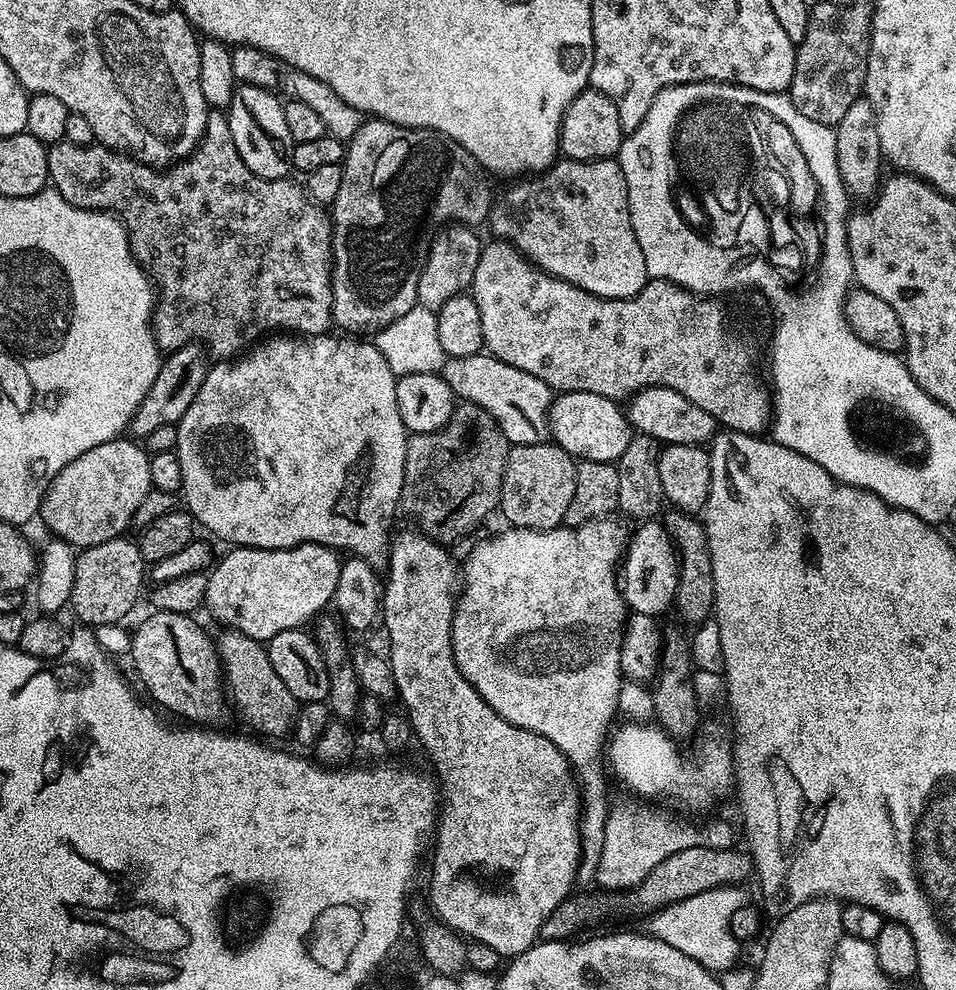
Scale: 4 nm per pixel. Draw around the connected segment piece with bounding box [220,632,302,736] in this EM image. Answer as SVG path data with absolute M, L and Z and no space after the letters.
M228 632L224 635L224 640L220 642L220 653L231 695L233 692L239 704L266 733L274 736L291 733L296 727L297 714L302 706L275 673L263 643L240 633Z

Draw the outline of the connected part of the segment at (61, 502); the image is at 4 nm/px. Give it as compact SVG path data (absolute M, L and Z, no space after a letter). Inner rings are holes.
M122 438L107 440L62 468L44 492L38 513L53 537L83 550L123 535L134 510L152 490L149 453L136 444Z

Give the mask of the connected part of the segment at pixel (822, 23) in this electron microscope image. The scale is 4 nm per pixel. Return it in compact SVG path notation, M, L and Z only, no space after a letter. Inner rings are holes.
M821 2L810 9L806 38L796 45L796 61L794 62L794 78L790 95L794 106L806 114L806 118L814 118L814 122L838 125L850 106L865 95L864 83L868 73L868 54L872 49L872 15L874 8L868 4L828 4Z

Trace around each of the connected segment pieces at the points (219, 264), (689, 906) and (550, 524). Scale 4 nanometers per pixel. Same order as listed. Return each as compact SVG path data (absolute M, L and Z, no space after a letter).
M209 111L208 125L204 128L200 147L183 162L177 163L171 170L156 171L147 164L139 164L136 160L123 154L117 154L103 146L82 148L61 142L48 148L48 179L54 191L62 198L66 198L66 202L79 208L88 208L91 212L111 214L123 224L124 230L128 234L128 245L132 251L132 257L144 269L149 281L158 289L158 295L155 297L150 315L150 331L153 340L156 341L156 347L161 353L171 354L179 351L180 348L187 348L195 344L200 346L209 344L216 358L232 358L243 353L249 345L259 341L261 337L273 330L287 330L292 334L318 336L327 333L331 329L328 327L333 327L332 222L329 213L313 200L301 185L299 188L292 178L267 180L261 176L255 176L250 170L250 166L246 166L246 162L242 162L242 154L238 154L238 146L234 146L234 134L230 134L230 122L223 111Z
M719 886L706 890L702 894L694 894L694 898L686 898L682 902L674 902L670 906L660 909L659 913L651 917L651 935L657 936L662 942L670 942L674 950L688 952L690 958L700 961L703 968L707 968L713 974L721 974L727 968L732 968L736 964L736 959L740 956L741 941L736 939L732 933L732 919L734 910L738 906L746 903L746 896L740 886Z
M554 442L514 444L504 463L499 508L505 511L509 525L518 528L559 528L566 510L574 502L577 461Z

